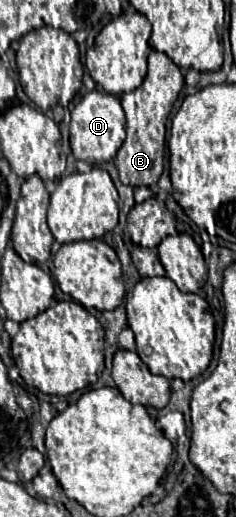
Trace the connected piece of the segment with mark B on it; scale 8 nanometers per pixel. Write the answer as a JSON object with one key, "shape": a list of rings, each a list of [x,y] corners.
{"shape":[[[151,52],[149,70],[143,84],[131,94],[121,96],[121,106],[127,116],[127,138],[117,152],[119,178],[127,186],[155,186],[165,168],[165,122],[183,88],[181,70],[167,58],[167,54]]]}

